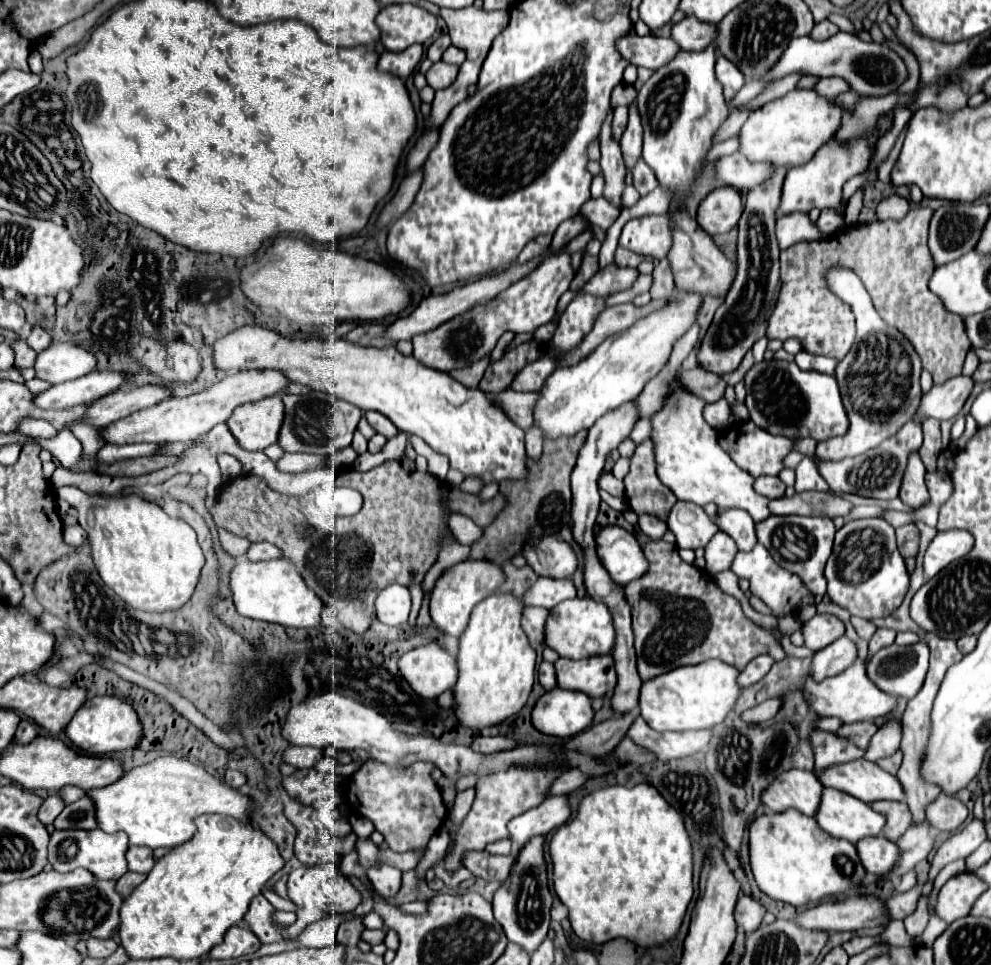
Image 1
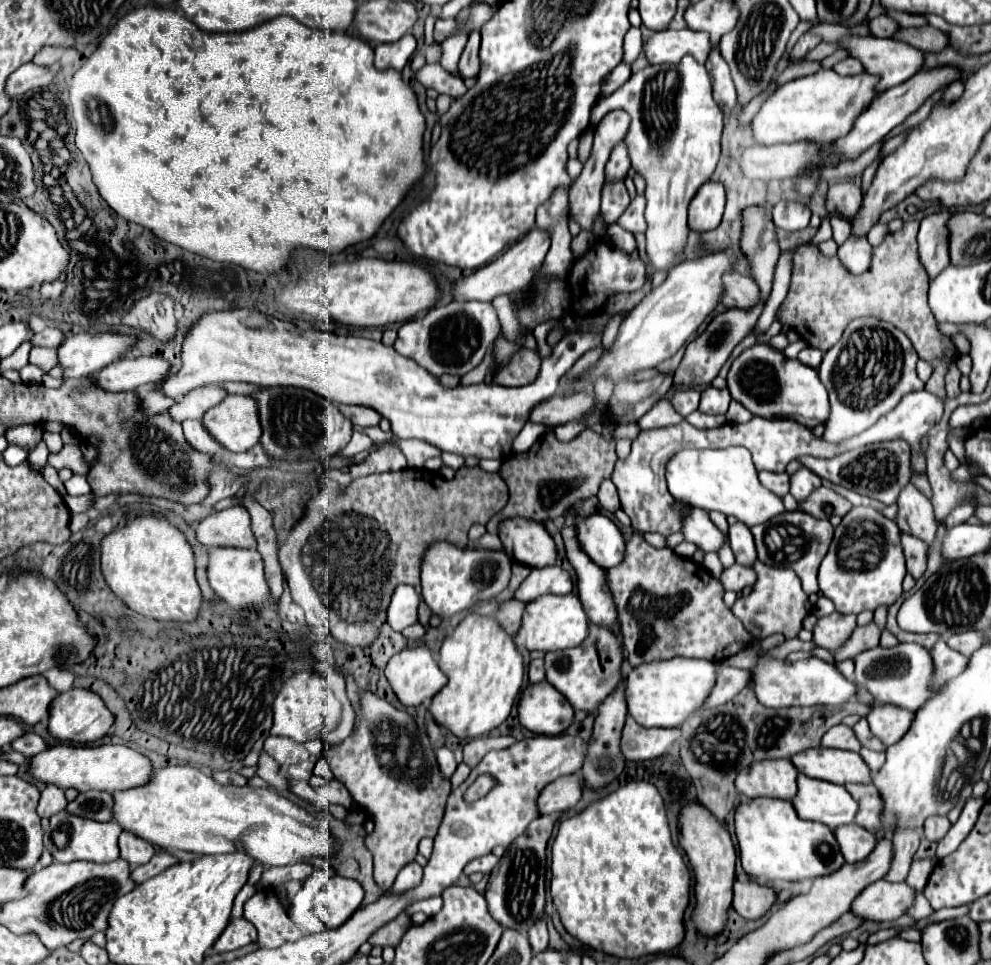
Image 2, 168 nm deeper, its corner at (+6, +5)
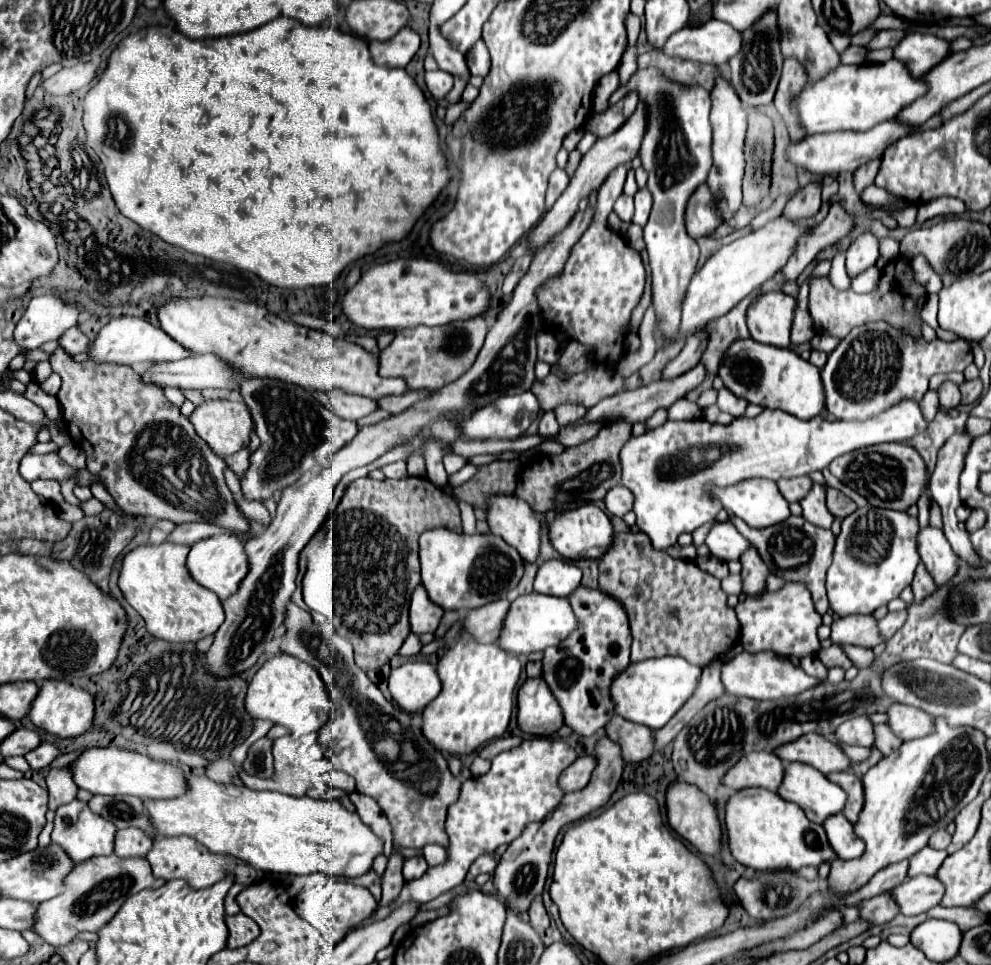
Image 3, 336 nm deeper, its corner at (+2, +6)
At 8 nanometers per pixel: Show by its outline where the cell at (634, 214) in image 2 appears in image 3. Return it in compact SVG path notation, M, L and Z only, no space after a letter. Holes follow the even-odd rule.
M641 188L641 190L635 194L635 216L633 216L633 222L635 222L635 224L639 224L639 226L647 224L651 204L653 204L651 192L647 192L647 188Z

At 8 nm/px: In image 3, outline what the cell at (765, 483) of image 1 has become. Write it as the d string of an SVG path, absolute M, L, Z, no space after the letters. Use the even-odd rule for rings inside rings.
M801 476L801 478L789 478L789 480L779 480L777 486L781 490L781 494L789 500L789 502L799 502L803 500L803 496L807 496L807 490L811 490L813 480L809 476Z

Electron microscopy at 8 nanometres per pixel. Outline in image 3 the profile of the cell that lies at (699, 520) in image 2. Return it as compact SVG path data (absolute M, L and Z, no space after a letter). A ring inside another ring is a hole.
M719 522L715 528L709 532L705 544L709 546L711 554L717 556L723 562L729 560L739 560L741 554L751 546L747 538L743 538L731 522Z

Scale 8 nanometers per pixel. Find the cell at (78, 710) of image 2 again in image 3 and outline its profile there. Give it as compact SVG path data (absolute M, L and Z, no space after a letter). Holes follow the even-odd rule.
M45 680L39 686L39 692L29 708L31 722L37 728L41 728L53 736L59 736L59 738L73 738L73 736L79 736L79 734L91 730L93 714L95 714L93 696L81 688L67 684L65 680Z

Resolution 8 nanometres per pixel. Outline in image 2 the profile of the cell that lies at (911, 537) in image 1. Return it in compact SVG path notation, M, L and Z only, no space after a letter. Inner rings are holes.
M901 533L901 545L903 545L905 559L907 559L907 571L915 579L919 579L927 563L927 543L919 541L917 537L911 537L909 533Z

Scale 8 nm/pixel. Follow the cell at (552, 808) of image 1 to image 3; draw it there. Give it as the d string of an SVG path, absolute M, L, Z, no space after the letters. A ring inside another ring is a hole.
M579 756L559 778L559 784L565 792L573 792L573 790L581 790L587 786L591 772L597 766L597 758L591 756Z

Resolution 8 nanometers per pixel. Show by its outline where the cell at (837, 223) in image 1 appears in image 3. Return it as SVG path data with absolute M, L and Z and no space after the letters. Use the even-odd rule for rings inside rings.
M877 158L877 160L863 164L863 168L857 168L857 172L855 172L855 190L857 192L861 192L865 186L869 186L873 182L873 178L879 172L879 164L881 164L881 160Z

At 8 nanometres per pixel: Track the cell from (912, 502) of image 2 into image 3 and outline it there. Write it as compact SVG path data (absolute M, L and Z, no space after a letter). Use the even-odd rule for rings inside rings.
M933 526L921 528L919 532L919 556L937 586L947 584L959 570L957 556L951 550L943 530Z

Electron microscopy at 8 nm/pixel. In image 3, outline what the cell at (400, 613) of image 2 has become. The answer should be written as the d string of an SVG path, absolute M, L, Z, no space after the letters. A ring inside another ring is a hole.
M417 586L411 598L411 608L409 608L409 620L411 620L411 632L413 634L423 634L423 632L435 632L441 616L443 616L443 608L439 608L437 604L433 604L425 592L423 586Z

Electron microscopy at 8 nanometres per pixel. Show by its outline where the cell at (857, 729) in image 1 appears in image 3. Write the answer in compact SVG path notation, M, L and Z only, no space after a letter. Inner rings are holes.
M875 724L875 746L883 754L899 750L899 744L903 744L903 740L899 740L899 736L895 736L887 724Z

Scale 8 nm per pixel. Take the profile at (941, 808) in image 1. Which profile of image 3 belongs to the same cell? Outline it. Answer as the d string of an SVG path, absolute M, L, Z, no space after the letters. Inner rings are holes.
M939 830L939 832L935 832L935 834L931 836L929 846L935 848L935 850L945 850L945 848L949 846L949 842L951 842L951 836L949 836L945 830Z

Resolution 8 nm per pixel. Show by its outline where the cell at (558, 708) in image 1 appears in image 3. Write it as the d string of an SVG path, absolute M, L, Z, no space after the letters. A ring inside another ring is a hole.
M527 678L519 688L517 724L533 736L551 736L563 726L563 712L543 678Z

